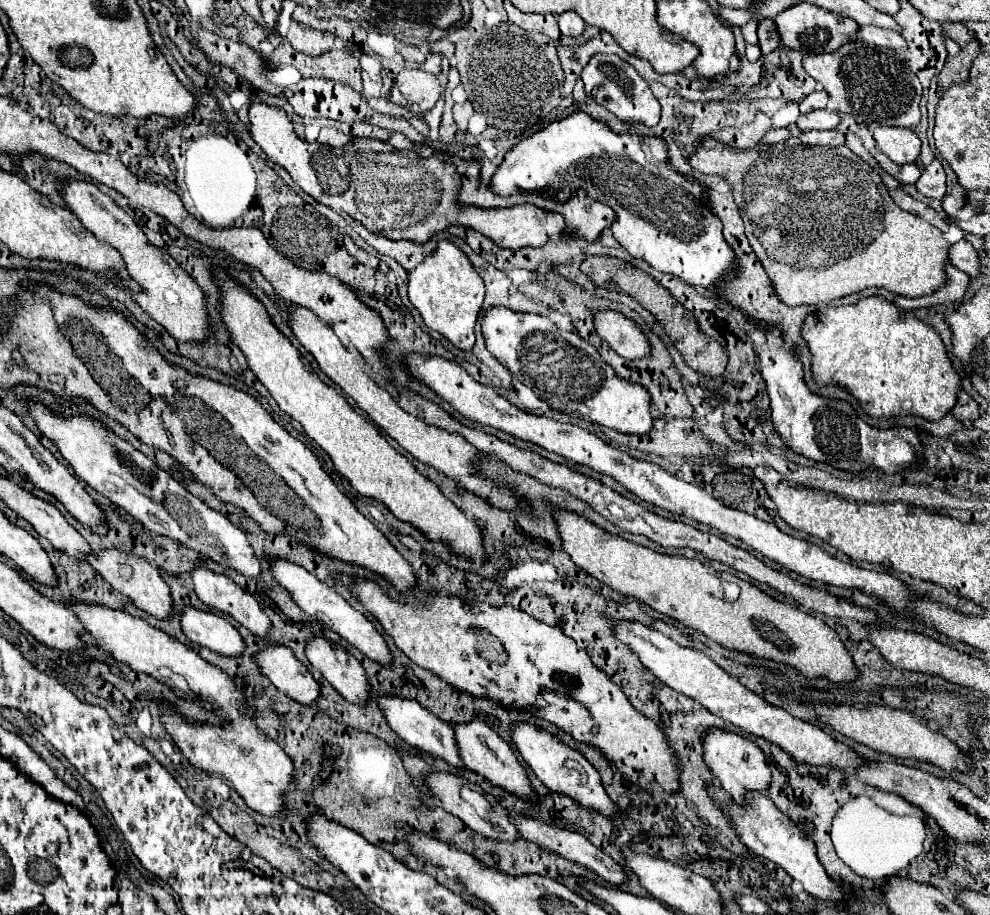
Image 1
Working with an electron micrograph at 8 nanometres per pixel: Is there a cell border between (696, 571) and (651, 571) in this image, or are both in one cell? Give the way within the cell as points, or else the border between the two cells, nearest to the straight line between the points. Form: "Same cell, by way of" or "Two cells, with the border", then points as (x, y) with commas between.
Same cell, by way of (674, 574)

